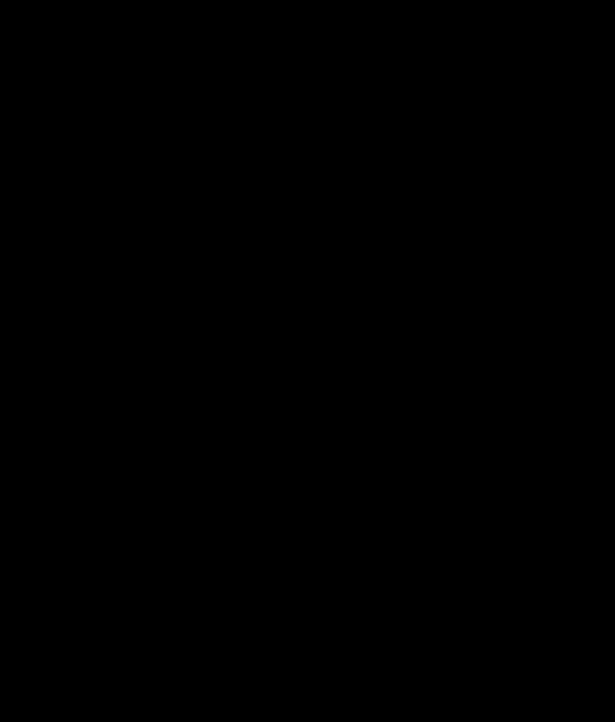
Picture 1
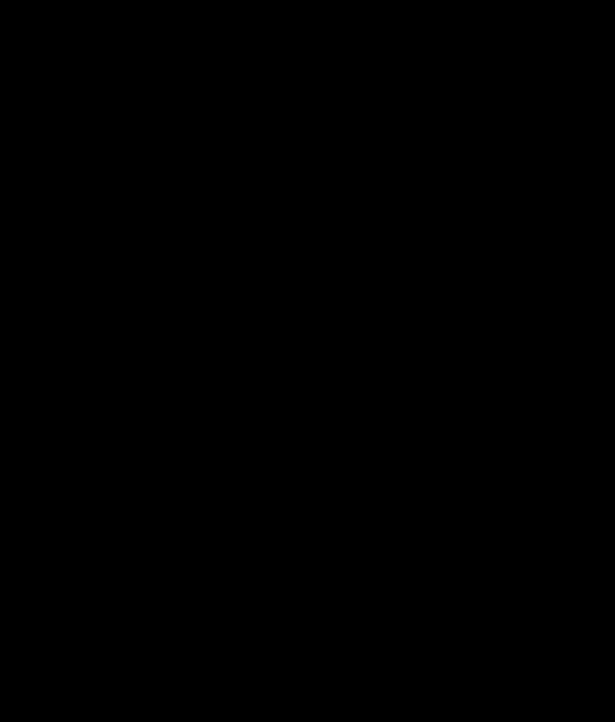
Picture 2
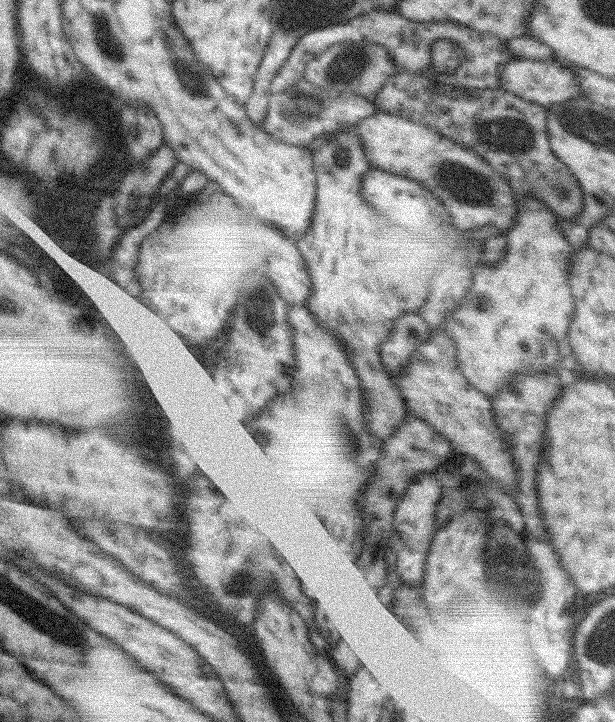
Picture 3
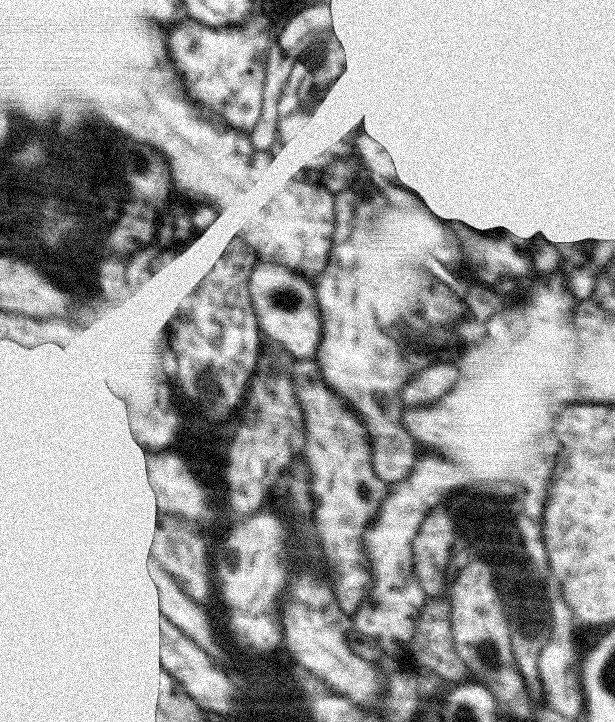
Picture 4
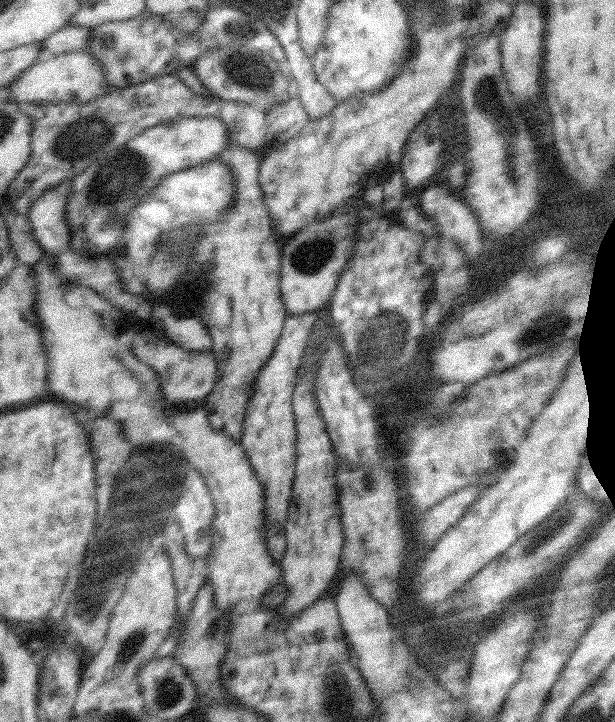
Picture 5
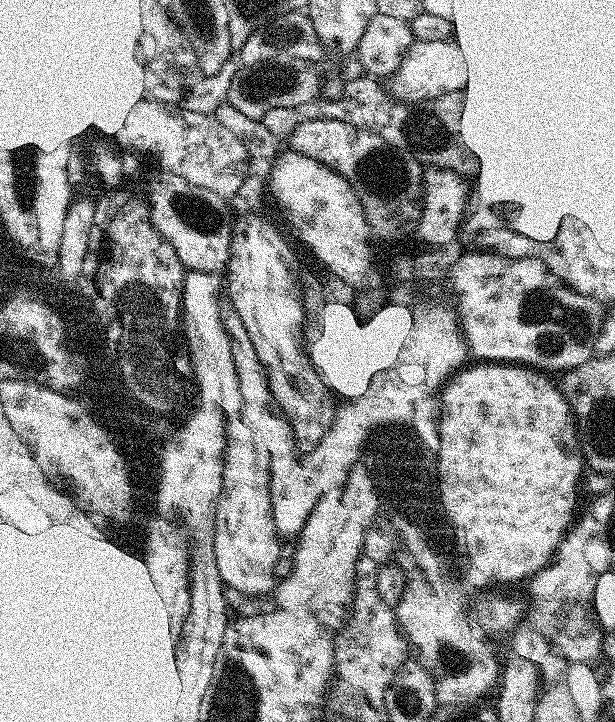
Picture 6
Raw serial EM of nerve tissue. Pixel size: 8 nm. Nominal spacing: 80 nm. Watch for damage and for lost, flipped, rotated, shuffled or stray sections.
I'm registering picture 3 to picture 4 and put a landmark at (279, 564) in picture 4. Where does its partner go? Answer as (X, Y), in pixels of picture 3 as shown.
(232, 545)

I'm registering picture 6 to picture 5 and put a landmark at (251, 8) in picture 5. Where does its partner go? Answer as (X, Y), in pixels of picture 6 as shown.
(275, 14)

